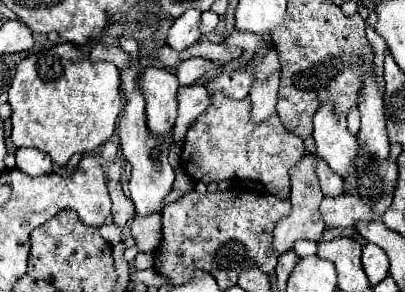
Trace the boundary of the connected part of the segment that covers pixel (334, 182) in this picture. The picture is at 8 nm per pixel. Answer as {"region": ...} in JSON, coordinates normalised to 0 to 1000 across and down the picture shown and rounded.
{"region":[[[780,541],[780,596],[785,596],[800,671],[844,664],[844,610],[830,589],[820,589],[820,575],[795,541]]]}

